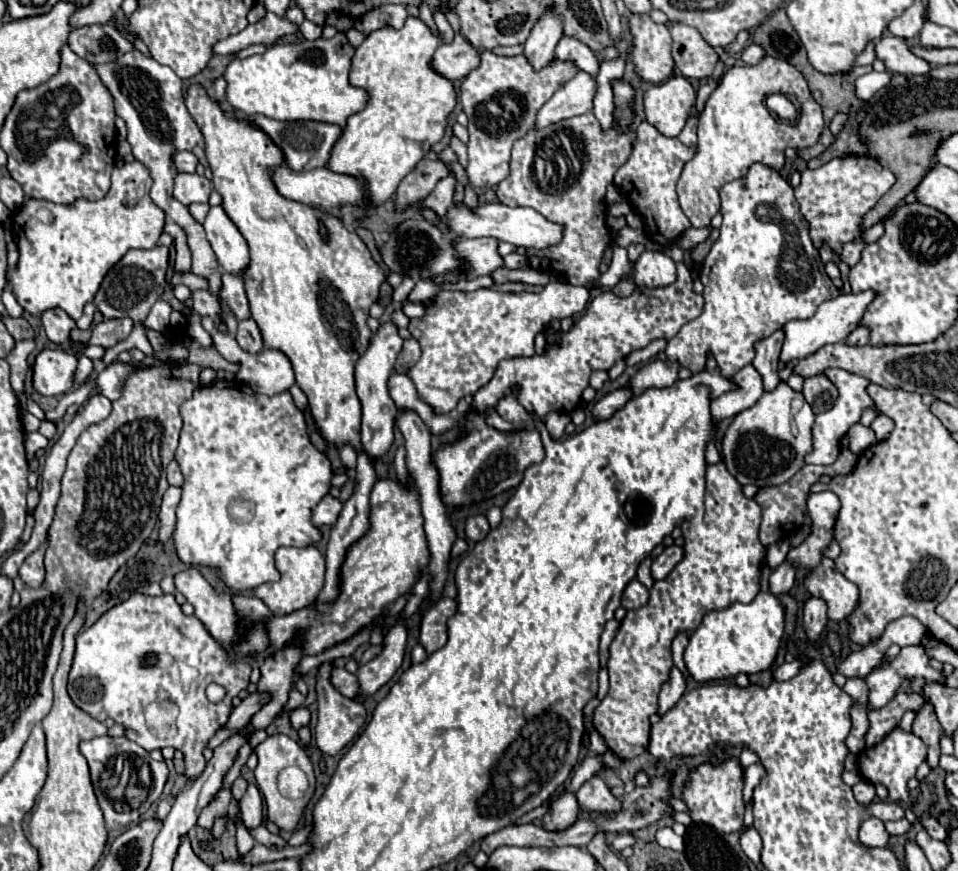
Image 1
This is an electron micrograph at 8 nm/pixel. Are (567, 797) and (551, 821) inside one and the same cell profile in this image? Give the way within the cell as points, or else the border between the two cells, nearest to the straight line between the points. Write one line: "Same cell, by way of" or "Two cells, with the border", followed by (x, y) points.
Same cell, by way of (556, 810)

